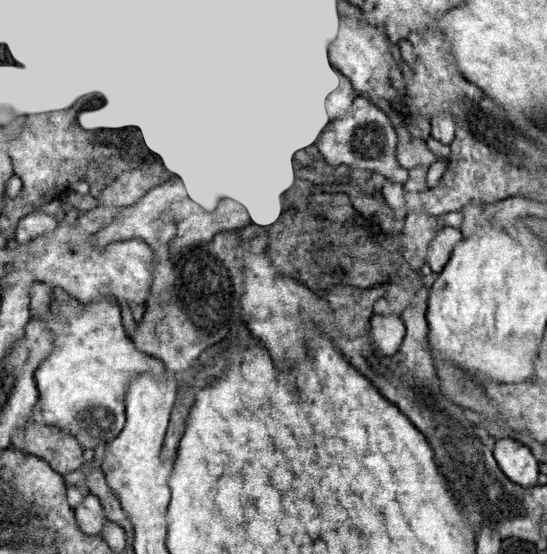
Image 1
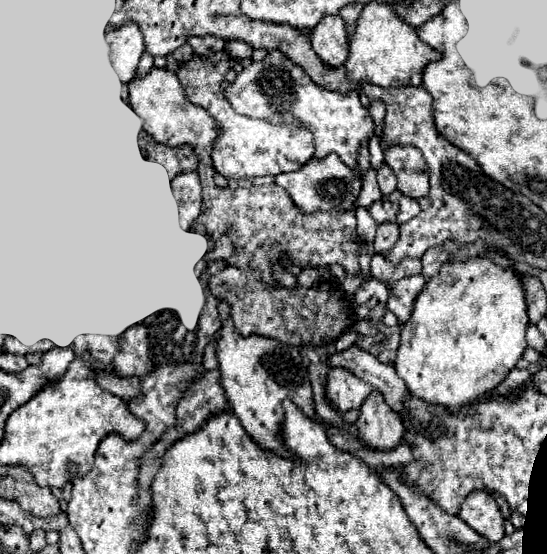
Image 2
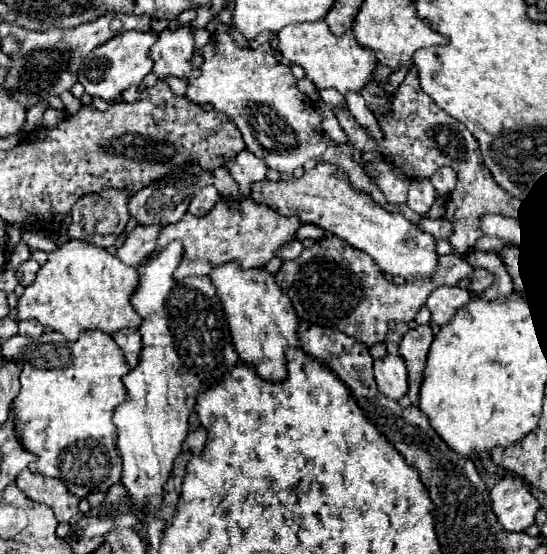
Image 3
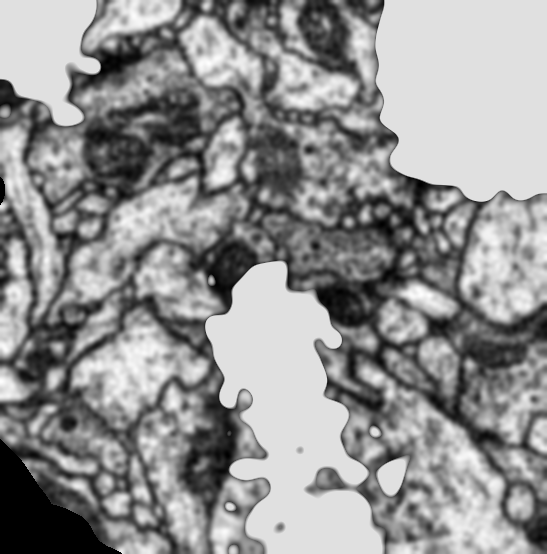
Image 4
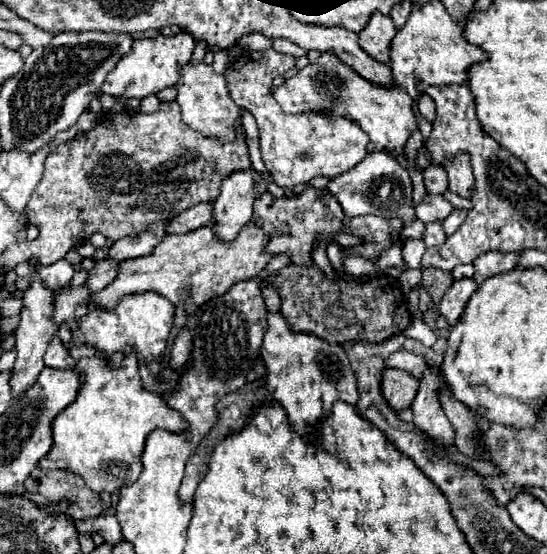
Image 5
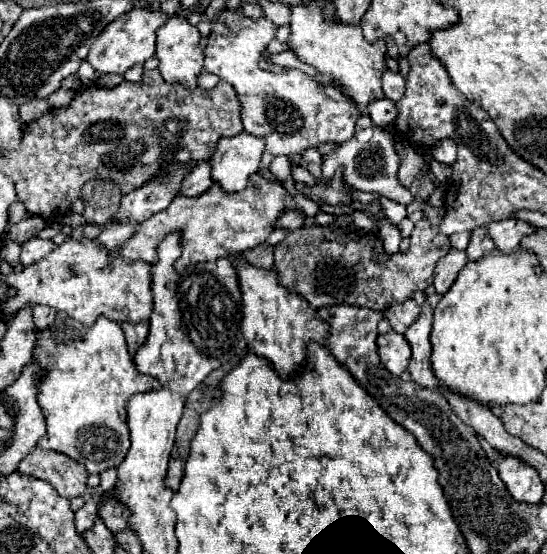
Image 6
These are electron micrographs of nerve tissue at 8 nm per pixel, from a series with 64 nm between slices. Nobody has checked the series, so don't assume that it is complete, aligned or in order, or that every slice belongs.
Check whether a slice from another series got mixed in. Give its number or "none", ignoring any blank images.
none

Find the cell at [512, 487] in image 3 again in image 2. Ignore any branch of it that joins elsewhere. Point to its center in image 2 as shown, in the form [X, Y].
[480, 511]

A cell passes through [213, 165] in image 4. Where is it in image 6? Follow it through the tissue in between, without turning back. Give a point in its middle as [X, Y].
[238, 158]

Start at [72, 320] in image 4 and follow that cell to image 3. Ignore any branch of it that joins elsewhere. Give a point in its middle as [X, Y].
[31, 329]

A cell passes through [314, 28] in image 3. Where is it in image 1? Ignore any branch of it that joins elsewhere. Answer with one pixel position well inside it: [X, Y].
[361, 53]

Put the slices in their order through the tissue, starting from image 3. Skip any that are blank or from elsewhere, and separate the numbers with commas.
3, 6, 1, 5, 2, 4

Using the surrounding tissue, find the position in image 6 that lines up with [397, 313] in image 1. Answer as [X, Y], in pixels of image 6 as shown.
[402, 334]

